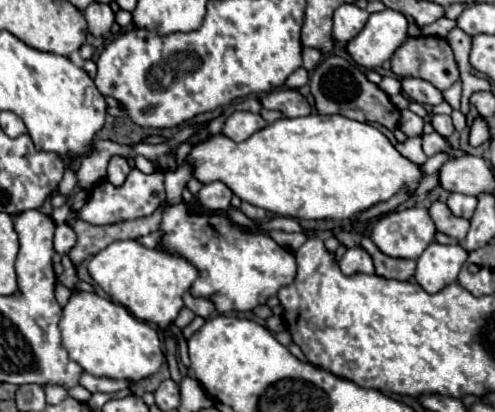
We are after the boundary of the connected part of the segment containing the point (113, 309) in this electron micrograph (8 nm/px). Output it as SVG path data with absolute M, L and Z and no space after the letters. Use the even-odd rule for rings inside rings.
M77 292L69 298L67 306L63 308L59 330L69 358L93 376L139 382L153 376L165 360L159 334L153 326L137 320L121 304L99 298L93 292Z

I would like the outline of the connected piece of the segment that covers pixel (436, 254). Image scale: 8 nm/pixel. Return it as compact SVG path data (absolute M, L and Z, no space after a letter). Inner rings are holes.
M431 244L419 258L415 280L425 292L435 294L447 284L457 282L457 274L467 260L467 250L461 244Z

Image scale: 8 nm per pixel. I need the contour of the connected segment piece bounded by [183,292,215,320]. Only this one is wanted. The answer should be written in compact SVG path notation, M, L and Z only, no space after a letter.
M185 292L185 294L183 294L183 302L185 302L185 306L187 306L189 310L193 310L197 316L201 316L201 318L205 318L205 320L215 314L213 302L209 302L209 300L205 300L205 298L193 300L193 296L191 296L189 292Z

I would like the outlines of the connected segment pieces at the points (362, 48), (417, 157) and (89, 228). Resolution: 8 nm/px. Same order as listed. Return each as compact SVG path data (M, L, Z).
M397 10L373 12L365 28L347 44L351 58L365 68L379 68L407 40L407 18Z
M407 136L405 142L395 142L395 148L413 162L427 162L427 156L421 150L421 136Z
M75 210L69 214L69 222L77 234L77 244L71 248L69 258L75 264L75 268L89 256L103 250L107 244L115 240L127 240L127 238L139 238L155 232L161 222L161 210L153 212L153 216L147 218L135 218L135 220L121 220L105 226L95 226L83 220L75 218Z

